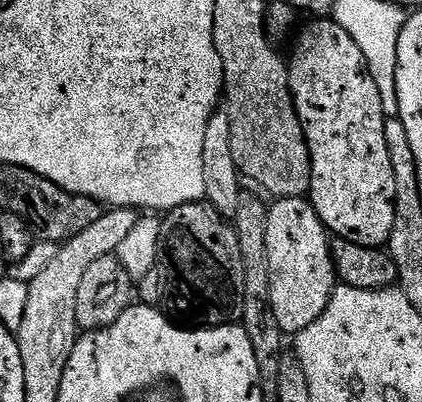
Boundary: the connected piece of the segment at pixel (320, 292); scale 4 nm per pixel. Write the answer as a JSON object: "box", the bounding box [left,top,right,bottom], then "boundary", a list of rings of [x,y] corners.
{"box":[267,198,339,337],"boundary":[[[308,198],[277,199],[274,204],[269,207],[269,212],[267,213],[267,265],[271,265],[271,309],[275,309],[275,321],[279,321],[279,329],[281,332],[286,336],[296,337],[300,331],[307,329],[307,325],[311,325],[311,321],[315,321],[321,316],[323,309],[327,309],[329,298],[333,296],[333,291],[339,286],[339,280],[337,278],[337,270],[333,264],[333,245],[331,236],[329,232],[326,231],[321,218],[315,213],[315,209]]]}

